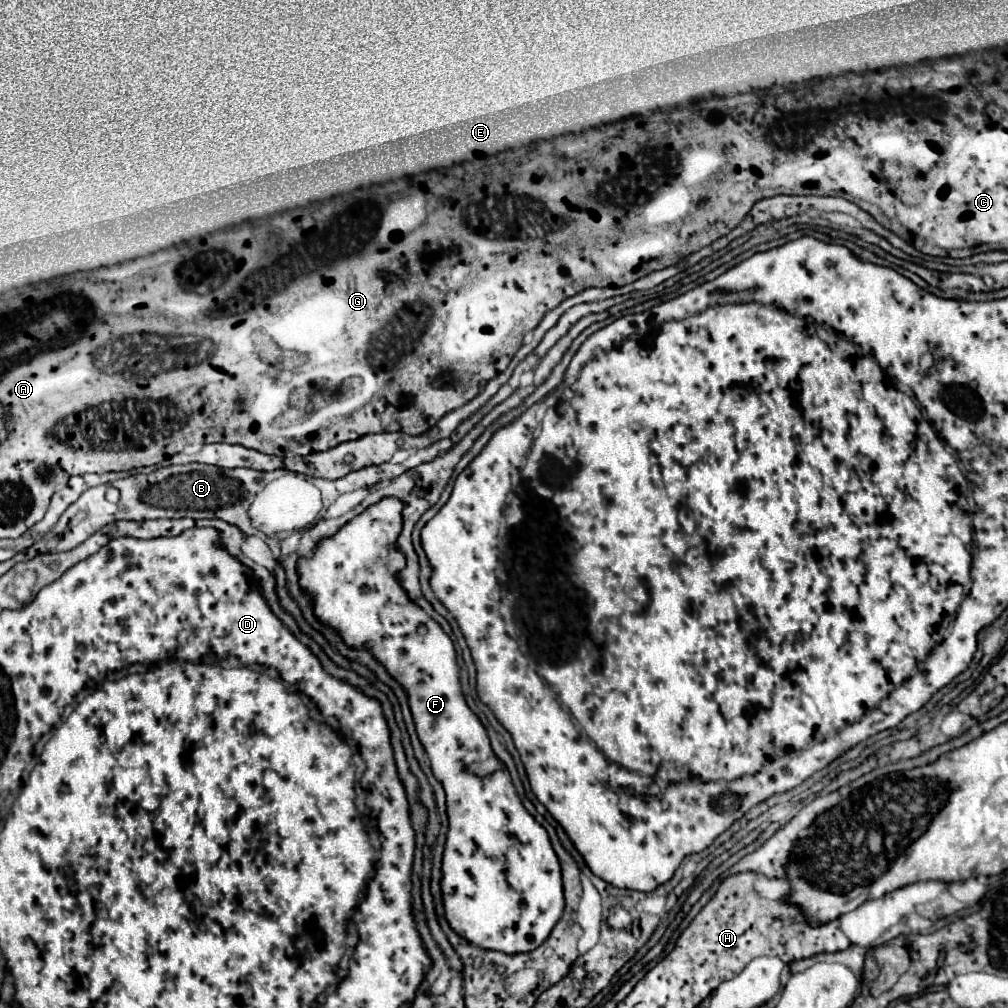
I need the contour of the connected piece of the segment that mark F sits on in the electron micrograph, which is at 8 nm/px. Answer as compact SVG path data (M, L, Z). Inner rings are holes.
M383 498L351 522L347 522L337 534L319 542L311 558L301 558L297 562L297 570L301 576L299 582L315 598L317 618L337 628L341 638L349 646L369 648L409 694L409 706L415 718L419 740L429 754L435 778L443 784L447 792L449 832L443 852L441 890L449 926L453 926L453 930L457 930L457 934L461 934L467 942L485 950L499 950L507 954L531 952L547 940L553 926L563 914L565 898L561 864L551 846L547 830L537 824L535 818L521 804L509 772L475 772L475 768L483 760L493 756L493 750L487 730L463 698L453 642L441 630L441 626L429 618L425 610L413 606L413 602L405 598L405 592L401 590L401 584L395 576L397 570L405 566L405 556L393 546L401 532L401 510L401 500Z

